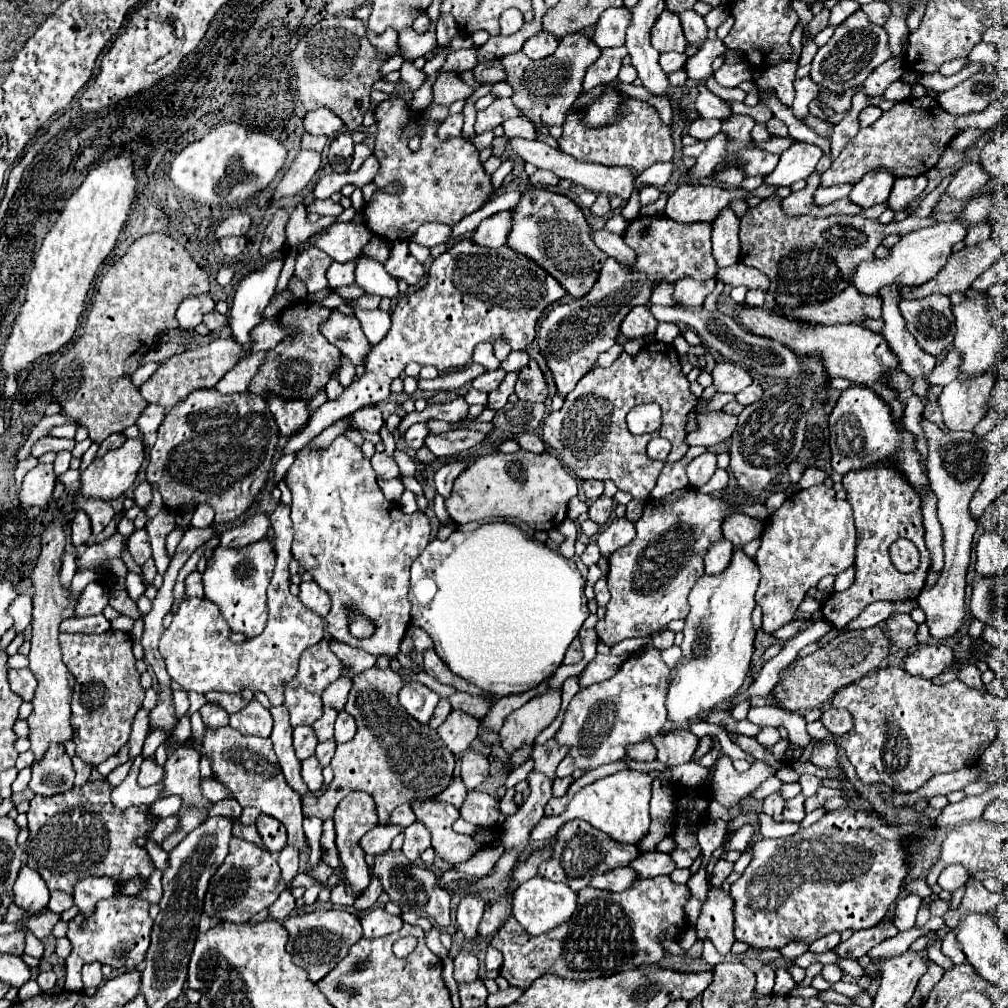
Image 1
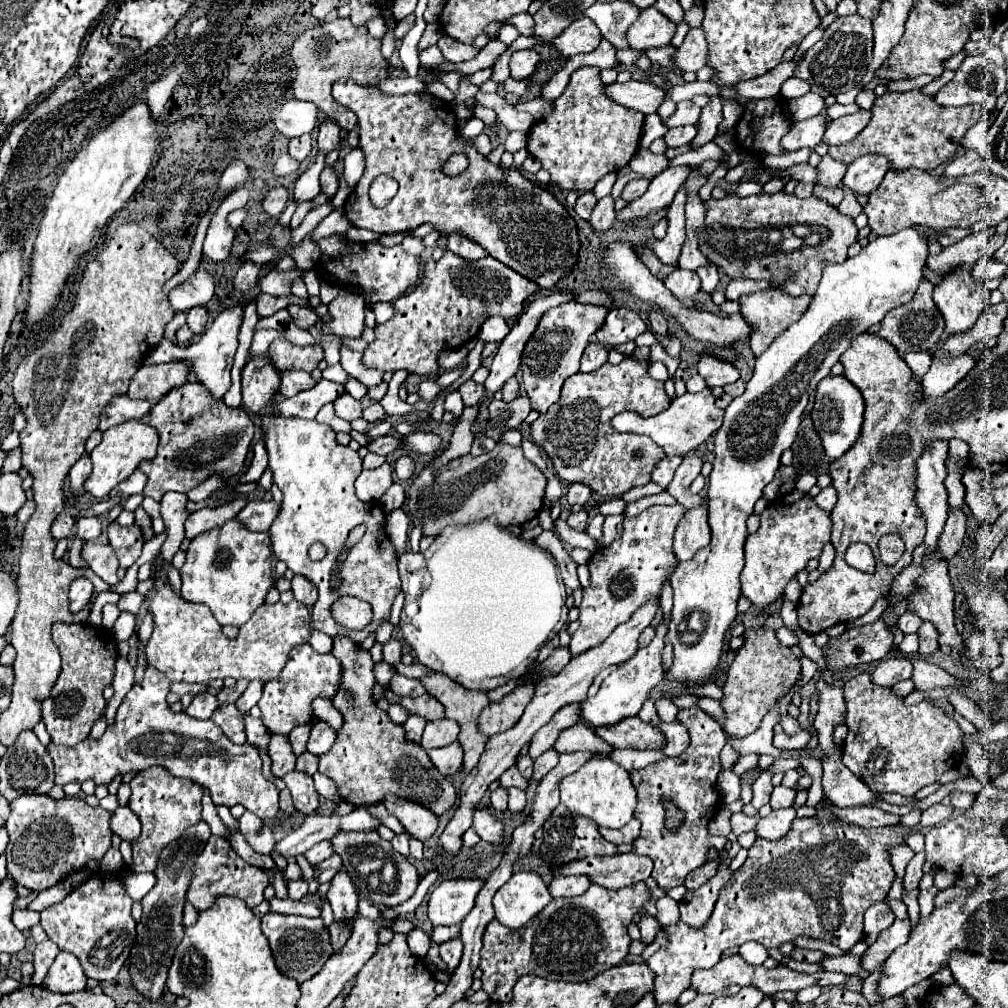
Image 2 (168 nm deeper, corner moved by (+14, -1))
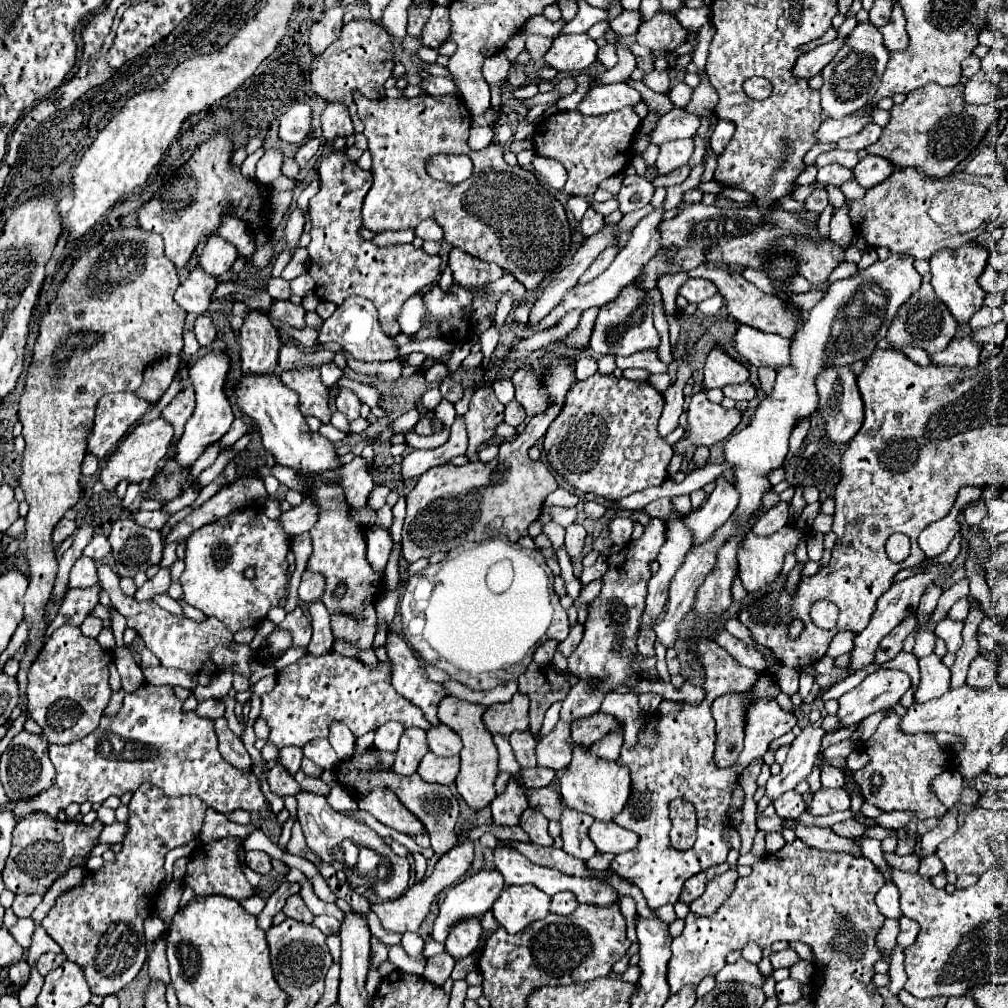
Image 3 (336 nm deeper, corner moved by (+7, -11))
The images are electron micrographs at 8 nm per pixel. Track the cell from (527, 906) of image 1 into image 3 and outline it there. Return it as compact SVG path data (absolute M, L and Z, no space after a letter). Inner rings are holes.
M533 884L505 886L495 900L491 912L509 934L517 934L523 928L531 926L535 920L547 916L549 904L551 896L547 896Z

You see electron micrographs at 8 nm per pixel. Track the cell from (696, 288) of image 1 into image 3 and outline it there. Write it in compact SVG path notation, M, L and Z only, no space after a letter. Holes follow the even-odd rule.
M689 278L681 288L679 288L679 296L683 296L689 304L699 304L707 298L711 298L717 292L715 284L711 284L709 280L703 278Z

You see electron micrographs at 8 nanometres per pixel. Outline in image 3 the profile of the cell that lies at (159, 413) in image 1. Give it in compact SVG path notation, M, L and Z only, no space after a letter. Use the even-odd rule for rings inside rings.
M131 392L103 396L97 404L95 424L89 436L87 450L93 452L99 460L103 460L127 434L127 430L143 418L147 408L149 402L137 398Z

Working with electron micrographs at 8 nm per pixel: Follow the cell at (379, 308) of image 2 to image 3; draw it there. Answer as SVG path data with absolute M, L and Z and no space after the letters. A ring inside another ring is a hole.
M415 294L415 296L411 296L411 298L403 304L397 322L399 322L403 334L415 334L415 332L421 328L423 318L425 318L423 298L421 298L421 294Z

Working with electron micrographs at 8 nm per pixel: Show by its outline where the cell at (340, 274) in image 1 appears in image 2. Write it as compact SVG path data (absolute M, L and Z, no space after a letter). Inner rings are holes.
M296 268L292 272L278 272L278 270L270 270L268 274L264 274L258 280L258 288L260 292L272 294L272 296L284 296L290 294L290 284L294 278L302 278L302 270Z

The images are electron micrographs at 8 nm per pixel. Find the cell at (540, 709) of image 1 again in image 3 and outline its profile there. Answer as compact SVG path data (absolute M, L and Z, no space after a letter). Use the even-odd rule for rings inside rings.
M521 692L507 704L493 704L483 714L483 724L491 734L511 736L511 732L529 728L529 698Z

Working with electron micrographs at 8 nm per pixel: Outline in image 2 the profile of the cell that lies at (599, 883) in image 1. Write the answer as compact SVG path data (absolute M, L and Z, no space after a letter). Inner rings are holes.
M564 876L564 878L552 878L548 884L548 892L552 898L568 898L568 896L580 896L584 890L588 890L590 882L584 876Z

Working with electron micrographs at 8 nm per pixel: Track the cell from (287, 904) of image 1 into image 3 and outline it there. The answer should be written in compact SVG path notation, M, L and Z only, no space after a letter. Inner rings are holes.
M315 916L313 918L313 926L317 926L321 932L325 932L327 936L329 934L337 934L339 932L339 920L333 918L333 916Z

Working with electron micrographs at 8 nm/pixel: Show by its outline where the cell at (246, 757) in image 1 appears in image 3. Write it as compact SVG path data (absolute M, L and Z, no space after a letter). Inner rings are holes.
M143 684L139 690L125 696L117 716L103 718L99 728L87 738L65 746L49 744L49 758L57 772L55 786L33 800L13 802L11 808L17 818L37 810L57 818L57 812L67 808L71 802L83 804L89 800L101 804L109 796L135 792L143 782L151 782L167 796L195 794L207 802L209 808L227 816L235 810L257 812L263 816L271 814L271 804L265 800L255 772L243 772L231 766L223 760L217 744L213 720L199 718L195 712L183 712L173 686ZM103 732L141 746L103 746Z

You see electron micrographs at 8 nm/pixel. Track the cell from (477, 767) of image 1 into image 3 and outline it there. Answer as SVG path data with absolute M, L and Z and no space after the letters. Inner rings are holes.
M429 752L421 760L417 772L419 772L419 776L423 776L423 780L449 786L455 782L455 776L459 774L459 756L439 758L439 756Z

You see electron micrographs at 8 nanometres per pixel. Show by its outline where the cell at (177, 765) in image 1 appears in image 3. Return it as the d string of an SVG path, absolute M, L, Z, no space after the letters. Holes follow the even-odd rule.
M141 784L133 792L133 798L129 802L129 820L127 820L129 832L123 840L123 850L115 856L115 862L105 864L97 872L89 872L85 876L83 884L67 890L63 896L59 896L55 906L43 918L43 922L41 922L43 928L61 946L67 960L81 966L93 994L97 994L97 996L115 994L123 986L127 986L141 970L145 956L147 956L143 920L151 914L153 898L159 892L159 884L165 878L165 870L163 870L165 854L199 836L203 820L205 820L205 812L207 812L207 804L203 804L203 800L199 800L197 796L171 798L171 796L163 794L161 788L155 788L155 784Z

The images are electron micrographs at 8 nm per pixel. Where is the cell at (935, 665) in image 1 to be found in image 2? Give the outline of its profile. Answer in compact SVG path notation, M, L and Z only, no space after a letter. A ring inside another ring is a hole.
M886 656L884 660L878 662L878 666L870 672L872 682L878 686L888 686L892 688L896 682L906 680L912 676L912 664L910 660L902 656Z

